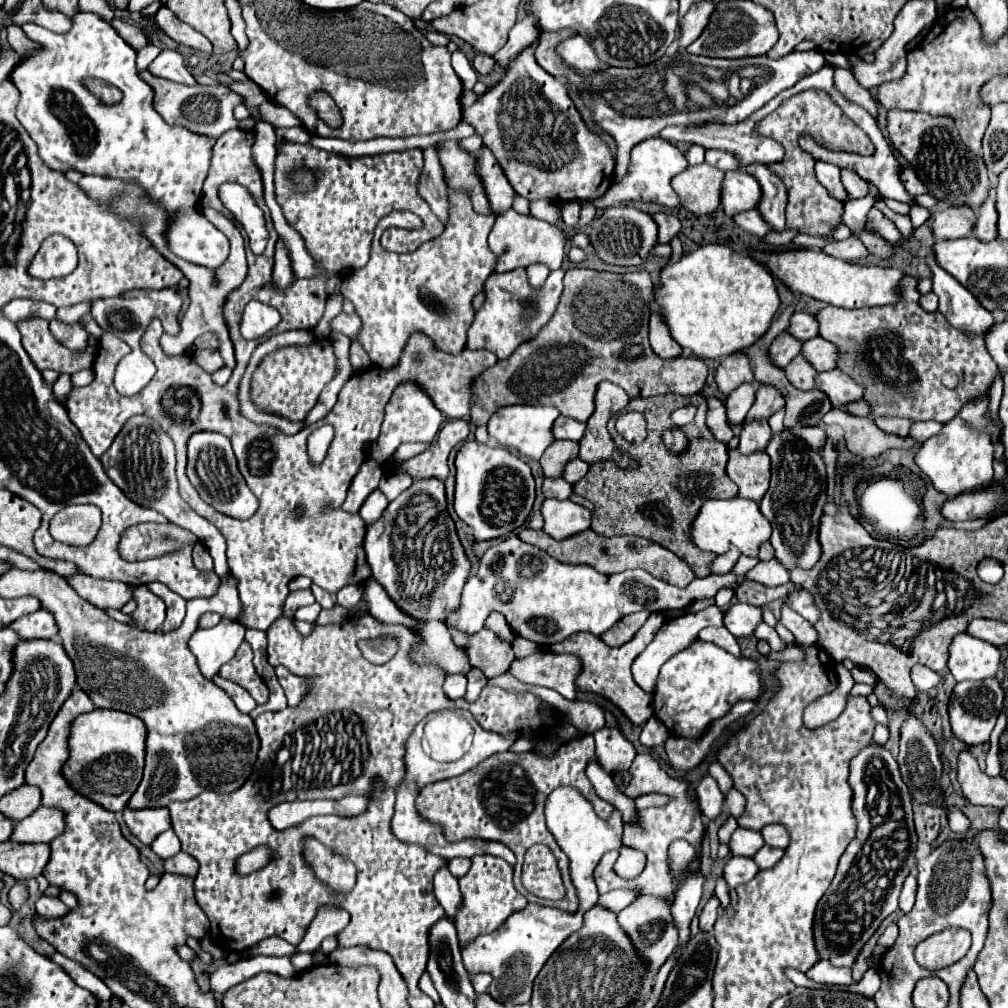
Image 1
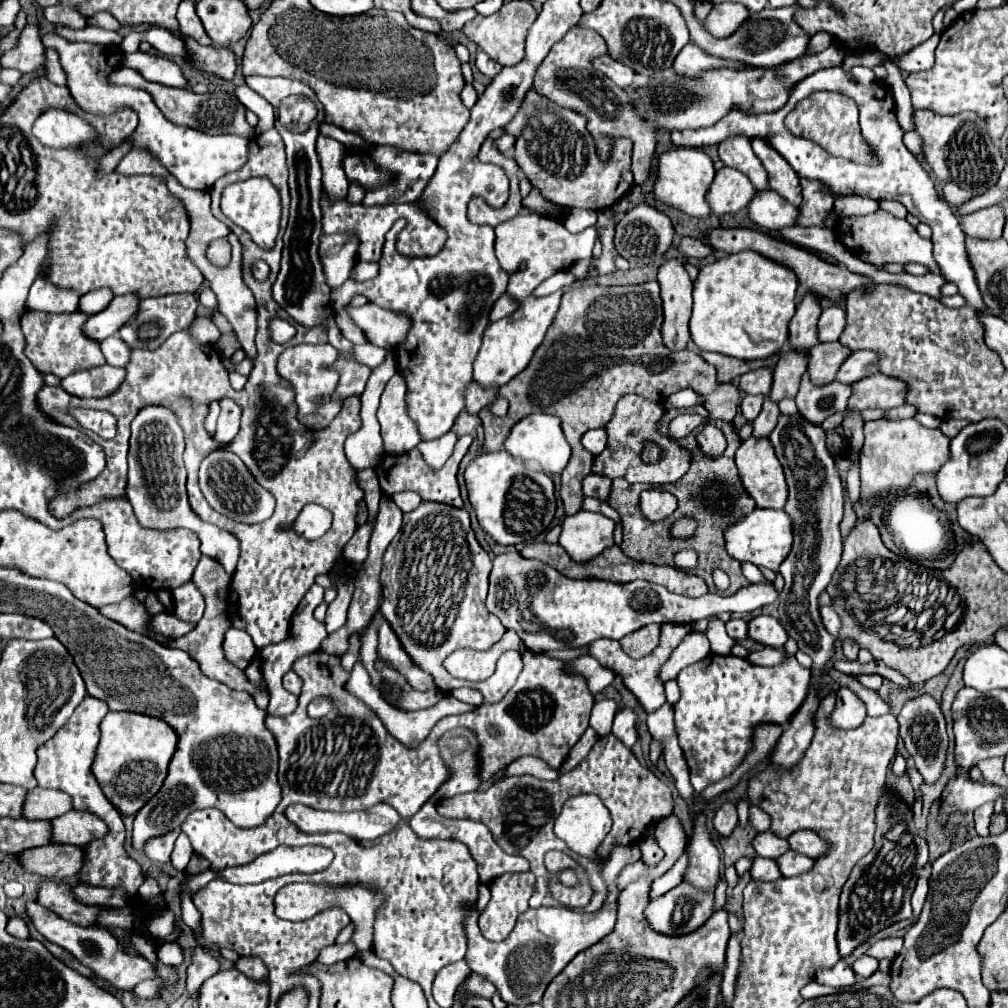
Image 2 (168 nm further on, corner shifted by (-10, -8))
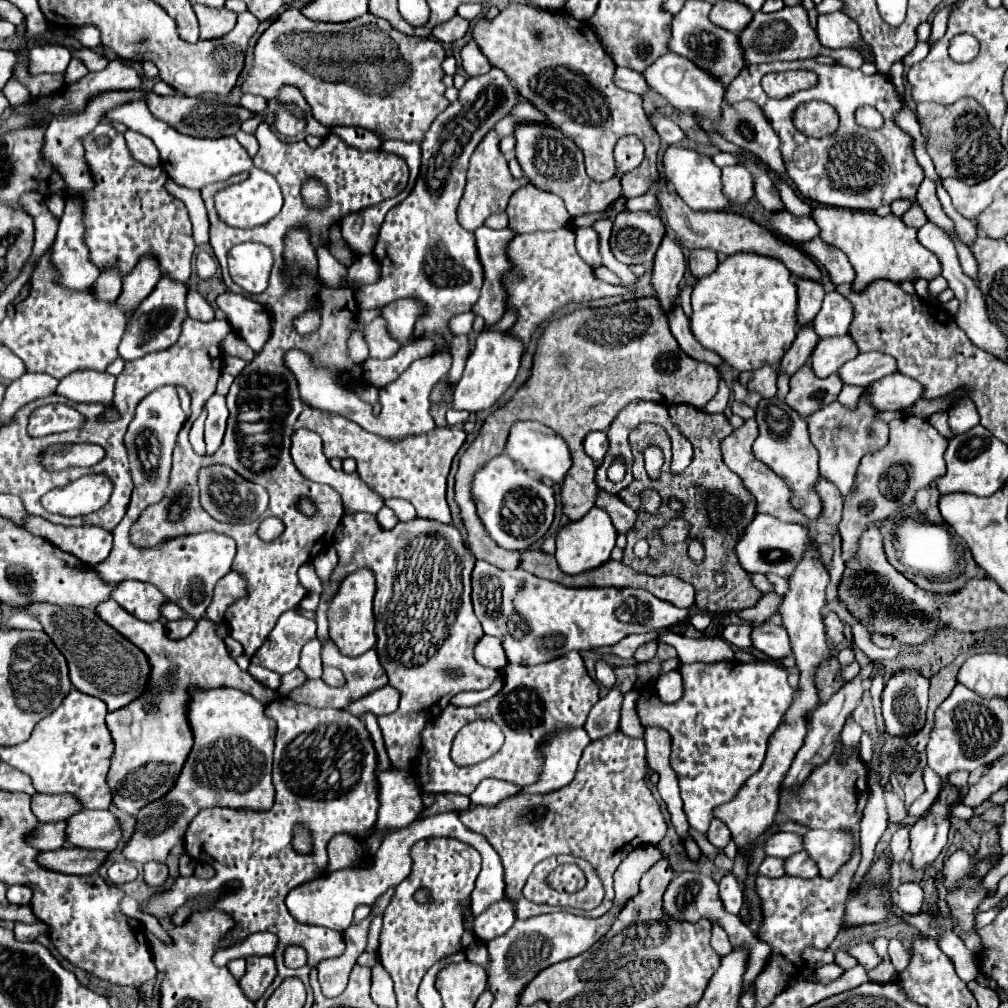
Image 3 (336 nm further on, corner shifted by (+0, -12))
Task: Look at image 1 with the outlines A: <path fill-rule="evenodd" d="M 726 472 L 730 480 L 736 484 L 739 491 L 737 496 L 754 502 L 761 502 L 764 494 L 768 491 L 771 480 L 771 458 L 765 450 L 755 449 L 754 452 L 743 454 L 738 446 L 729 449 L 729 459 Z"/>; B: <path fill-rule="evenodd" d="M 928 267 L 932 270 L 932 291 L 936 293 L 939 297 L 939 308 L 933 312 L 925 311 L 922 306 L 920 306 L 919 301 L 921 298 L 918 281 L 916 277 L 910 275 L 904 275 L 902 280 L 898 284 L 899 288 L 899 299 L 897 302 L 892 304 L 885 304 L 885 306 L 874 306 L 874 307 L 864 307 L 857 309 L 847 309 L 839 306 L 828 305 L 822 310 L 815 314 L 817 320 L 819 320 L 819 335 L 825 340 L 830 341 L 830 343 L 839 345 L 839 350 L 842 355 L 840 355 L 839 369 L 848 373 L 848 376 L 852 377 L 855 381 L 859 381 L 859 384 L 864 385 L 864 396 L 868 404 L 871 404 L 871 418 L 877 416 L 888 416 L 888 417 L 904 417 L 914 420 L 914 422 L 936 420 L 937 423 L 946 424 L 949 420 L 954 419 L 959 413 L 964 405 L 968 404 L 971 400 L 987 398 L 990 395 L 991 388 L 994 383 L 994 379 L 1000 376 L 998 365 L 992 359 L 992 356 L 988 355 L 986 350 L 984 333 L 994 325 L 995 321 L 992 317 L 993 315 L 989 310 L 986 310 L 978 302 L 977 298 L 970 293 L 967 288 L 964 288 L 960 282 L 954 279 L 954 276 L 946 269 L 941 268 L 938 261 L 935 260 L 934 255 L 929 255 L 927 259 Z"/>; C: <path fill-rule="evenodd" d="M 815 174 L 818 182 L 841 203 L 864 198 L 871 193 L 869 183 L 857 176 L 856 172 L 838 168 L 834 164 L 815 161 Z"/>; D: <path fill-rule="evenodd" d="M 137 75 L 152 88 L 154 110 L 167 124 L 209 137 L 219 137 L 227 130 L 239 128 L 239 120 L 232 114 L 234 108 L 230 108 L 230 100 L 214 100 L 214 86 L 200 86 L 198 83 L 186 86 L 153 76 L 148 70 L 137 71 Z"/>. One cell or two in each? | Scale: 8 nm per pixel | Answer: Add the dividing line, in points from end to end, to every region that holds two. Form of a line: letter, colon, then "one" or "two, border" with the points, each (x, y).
A: one
B: two, border (937, 310), (959, 329), (968, 334), (979, 334), (982, 337)
C: two, border (841, 169), (841, 182), (850, 198)
D: one

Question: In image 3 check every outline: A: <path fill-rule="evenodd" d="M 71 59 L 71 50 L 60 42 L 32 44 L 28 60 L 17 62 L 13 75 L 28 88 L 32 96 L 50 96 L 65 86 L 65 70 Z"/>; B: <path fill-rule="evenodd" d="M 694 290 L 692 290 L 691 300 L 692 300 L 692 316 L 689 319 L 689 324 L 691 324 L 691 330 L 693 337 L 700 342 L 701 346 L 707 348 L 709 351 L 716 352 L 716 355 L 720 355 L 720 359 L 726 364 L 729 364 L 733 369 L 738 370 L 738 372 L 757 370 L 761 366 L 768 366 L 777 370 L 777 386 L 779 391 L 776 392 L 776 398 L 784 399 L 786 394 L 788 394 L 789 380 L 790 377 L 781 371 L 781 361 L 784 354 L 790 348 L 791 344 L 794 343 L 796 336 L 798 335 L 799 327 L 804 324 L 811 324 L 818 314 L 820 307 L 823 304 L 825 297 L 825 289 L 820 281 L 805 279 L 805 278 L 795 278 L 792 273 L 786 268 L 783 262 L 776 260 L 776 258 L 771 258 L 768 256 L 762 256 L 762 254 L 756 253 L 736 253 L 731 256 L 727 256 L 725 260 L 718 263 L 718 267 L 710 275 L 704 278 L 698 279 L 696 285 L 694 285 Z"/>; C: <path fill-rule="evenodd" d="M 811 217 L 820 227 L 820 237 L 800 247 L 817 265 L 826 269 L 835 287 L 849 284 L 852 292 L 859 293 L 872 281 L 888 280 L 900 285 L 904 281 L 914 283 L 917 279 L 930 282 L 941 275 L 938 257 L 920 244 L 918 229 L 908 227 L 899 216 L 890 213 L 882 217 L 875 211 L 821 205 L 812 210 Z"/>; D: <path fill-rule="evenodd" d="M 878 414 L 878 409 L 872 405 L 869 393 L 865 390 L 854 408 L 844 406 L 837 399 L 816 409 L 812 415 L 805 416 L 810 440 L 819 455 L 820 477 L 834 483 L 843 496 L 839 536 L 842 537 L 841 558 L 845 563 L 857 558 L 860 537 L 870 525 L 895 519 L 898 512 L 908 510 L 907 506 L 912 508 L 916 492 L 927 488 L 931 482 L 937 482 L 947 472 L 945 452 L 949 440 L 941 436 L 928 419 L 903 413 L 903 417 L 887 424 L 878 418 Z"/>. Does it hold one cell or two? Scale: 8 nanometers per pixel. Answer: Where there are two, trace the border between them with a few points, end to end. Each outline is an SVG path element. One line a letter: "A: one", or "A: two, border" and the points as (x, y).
A: two, border (28, 60), (27, 69), (32, 74), (43, 72), (64, 73)
B: two, border (796, 278), (794, 280), (797, 294), (796, 317), (800, 325)
C: two, border (818, 237), (837, 247), (847, 257), (854, 272), (854, 278), (850, 285)
D: two, border (888, 424), (888, 440), (883, 447), (866, 453), (860, 459), (852, 486), (843, 497)

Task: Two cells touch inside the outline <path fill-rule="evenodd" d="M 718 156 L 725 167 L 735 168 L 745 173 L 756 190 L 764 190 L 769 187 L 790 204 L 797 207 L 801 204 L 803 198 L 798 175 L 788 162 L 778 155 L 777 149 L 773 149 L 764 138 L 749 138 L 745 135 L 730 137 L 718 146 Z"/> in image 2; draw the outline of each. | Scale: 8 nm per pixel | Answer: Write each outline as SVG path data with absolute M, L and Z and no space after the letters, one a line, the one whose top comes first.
M737 135L718 146L718 156L725 167L745 173L756 190L768 188L767 175L762 161L754 155L751 138Z
M753 137L751 138L751 145L757 158L762 161L762 167L766 171L767 184L771 190L778 192L778 195L782 196L790 204L799 207L802 202L801 186L799 184L799 177L794 172L794 169L790 167L786 160L782 159L782 156L778 155L777 149L773 149L771 145L764 138Z

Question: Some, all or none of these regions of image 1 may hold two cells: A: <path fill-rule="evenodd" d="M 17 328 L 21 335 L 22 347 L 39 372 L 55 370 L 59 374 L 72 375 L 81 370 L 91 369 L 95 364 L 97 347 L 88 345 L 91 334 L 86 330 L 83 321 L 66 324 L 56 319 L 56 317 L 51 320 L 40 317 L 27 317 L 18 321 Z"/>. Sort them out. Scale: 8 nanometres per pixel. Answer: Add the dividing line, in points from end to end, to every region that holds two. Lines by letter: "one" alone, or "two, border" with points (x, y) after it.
A: two, border (50, 320), (48, 322), (50, 332), (67, 347), (77, 350), (87, 345)

